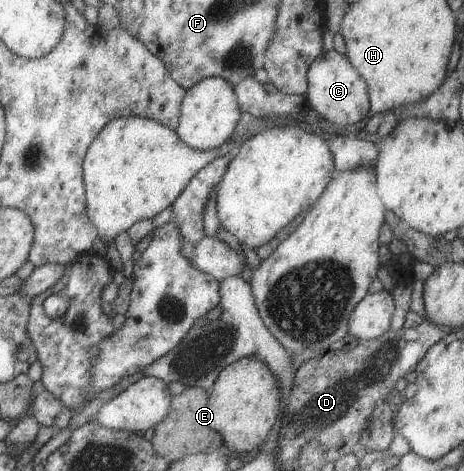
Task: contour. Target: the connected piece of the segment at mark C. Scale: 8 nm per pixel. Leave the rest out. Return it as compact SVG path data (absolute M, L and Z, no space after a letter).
M334 49L324 50L308 66L306 79L307 92L304 95L306 106L318 113L321 118L337 126L344 126L368 117L370 107L366 83L350 65L345 55L340 55Z

